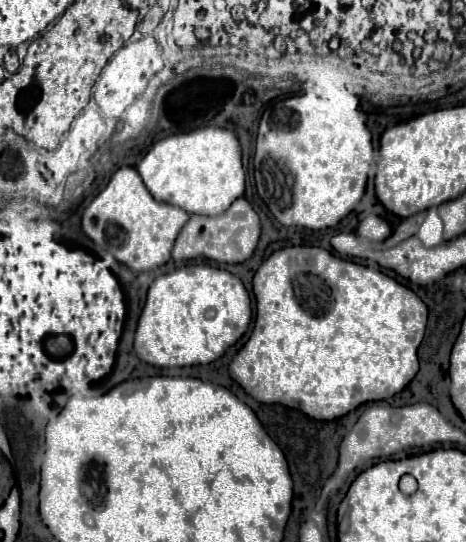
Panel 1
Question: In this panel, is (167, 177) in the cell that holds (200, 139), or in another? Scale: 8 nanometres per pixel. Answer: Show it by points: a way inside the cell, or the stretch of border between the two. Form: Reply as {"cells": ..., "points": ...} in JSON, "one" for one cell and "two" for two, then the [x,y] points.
{"cells":"one","points":[[183,161]]}

